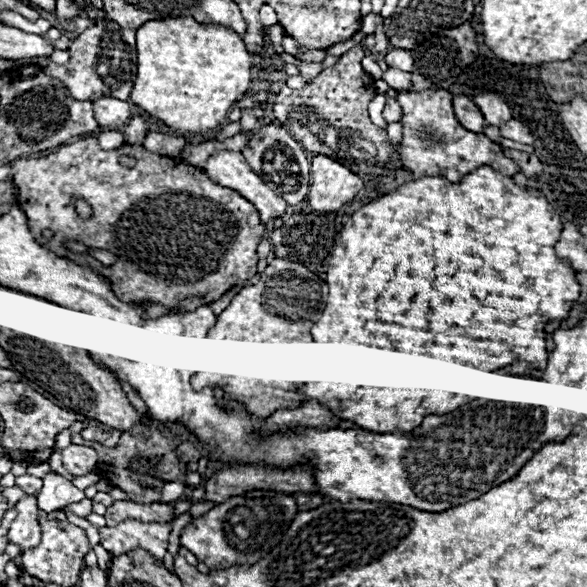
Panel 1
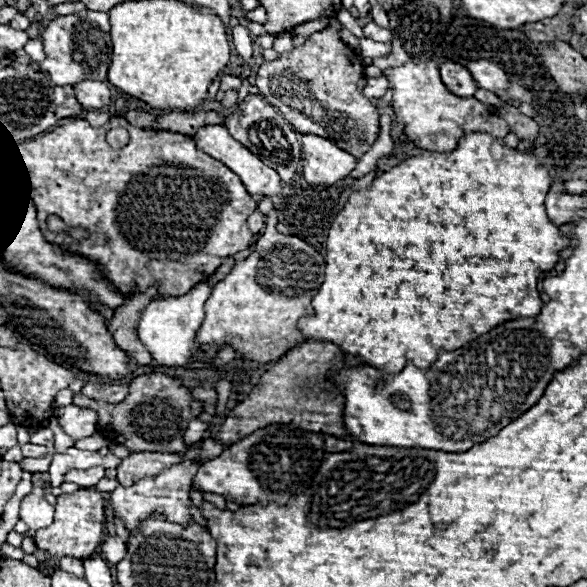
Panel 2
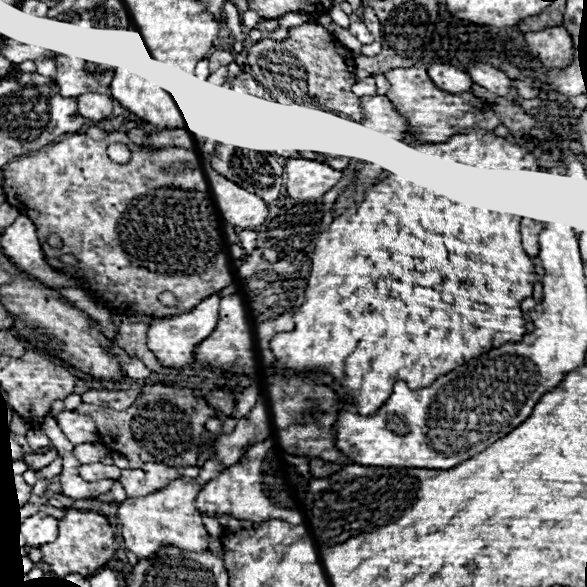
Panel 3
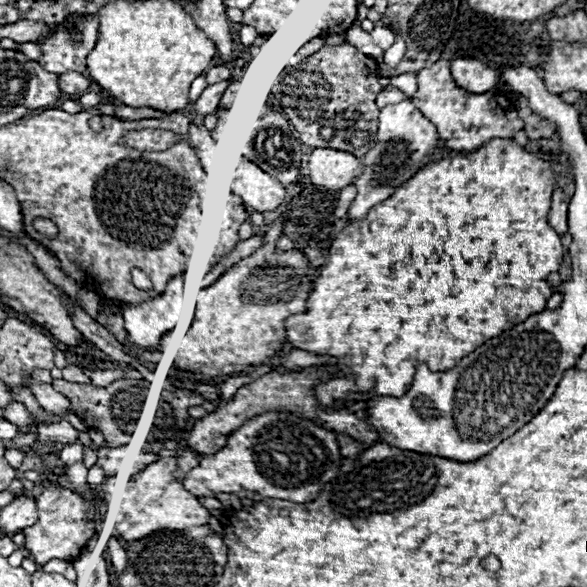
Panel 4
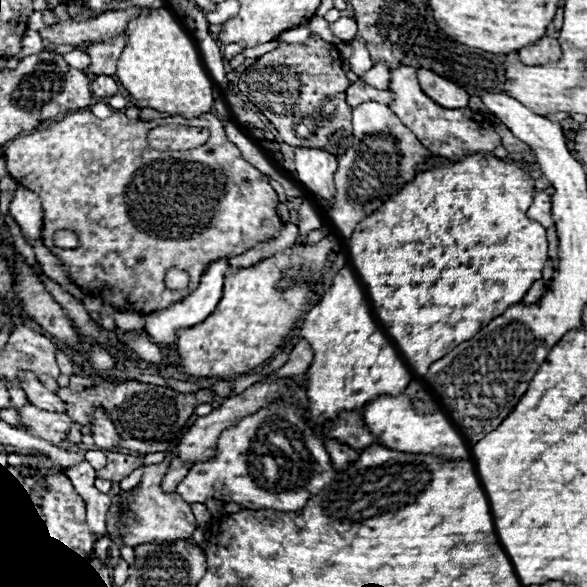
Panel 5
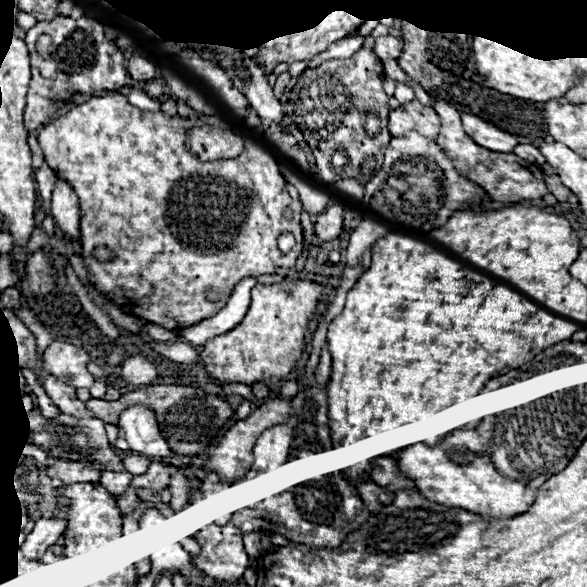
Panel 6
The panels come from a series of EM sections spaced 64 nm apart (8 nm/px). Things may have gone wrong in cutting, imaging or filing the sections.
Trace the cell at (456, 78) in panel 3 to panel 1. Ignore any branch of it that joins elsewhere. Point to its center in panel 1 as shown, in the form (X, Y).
(469, 115)

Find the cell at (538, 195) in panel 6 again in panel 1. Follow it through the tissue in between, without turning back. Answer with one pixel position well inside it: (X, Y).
(433, 138)

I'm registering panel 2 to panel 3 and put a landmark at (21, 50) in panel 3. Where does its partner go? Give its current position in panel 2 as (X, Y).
(16, 36)

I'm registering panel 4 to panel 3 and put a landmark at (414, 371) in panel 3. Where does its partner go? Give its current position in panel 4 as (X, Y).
(435, 350)

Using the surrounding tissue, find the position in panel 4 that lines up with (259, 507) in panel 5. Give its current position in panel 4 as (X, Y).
(276, 501)

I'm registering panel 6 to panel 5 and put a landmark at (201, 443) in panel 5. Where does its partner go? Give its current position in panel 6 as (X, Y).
(243, 451)

